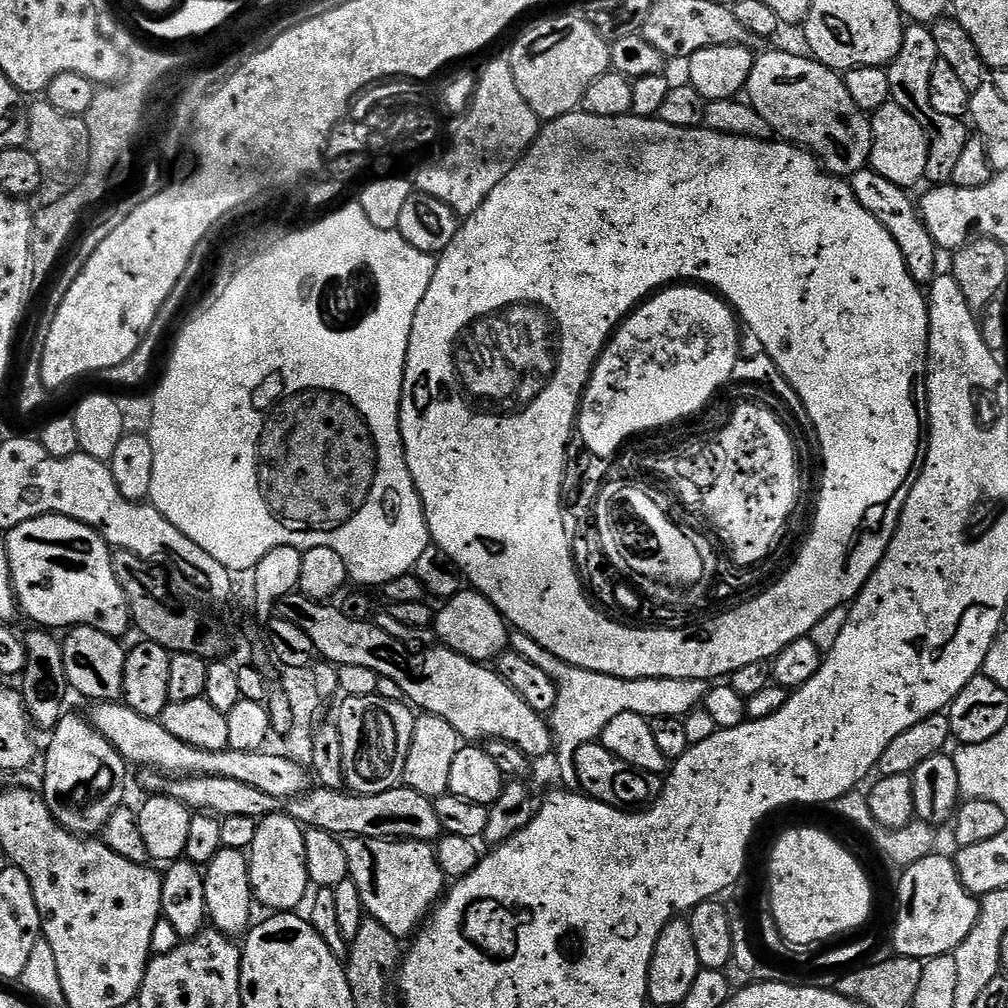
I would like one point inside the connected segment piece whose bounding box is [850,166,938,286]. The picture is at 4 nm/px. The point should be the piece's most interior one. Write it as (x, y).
(890, 204)

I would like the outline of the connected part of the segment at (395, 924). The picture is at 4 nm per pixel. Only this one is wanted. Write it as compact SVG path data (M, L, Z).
M373 836L347 837L343 846L346 850L348 874L354 886L358 886L365 913L380 922L390 934L399 938L411 937L427 921L446 891L446 877L436 861L435 847L422 840L383 840Z

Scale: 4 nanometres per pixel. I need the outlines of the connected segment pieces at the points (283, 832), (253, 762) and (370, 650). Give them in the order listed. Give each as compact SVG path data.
M284 813L264 816L257 821L254 842L248 849L248 877L255 901L274 912L295 911L303 900L310 881L306 870L305 831Z
M100 702L90 712L92 724L97 732L106 738L118 750L129 765L145 764L145 769L167 774L172 778L182 776L217 776L218 778L236 778L238 782L246 782L246 786L254 786L254 790L263 790L279 800L289 800L292 796L301 796L310 787L310 772L296 760L288 756L271 756L268 750L259 752L242 752L228 748L223 752L198 750L194 746L186 746L186 742L178 742L174 734L170 734L160 725L159 719L148 720L142 714L130 710L123 702Z
M293 594L282 598L276 603L274 612L279 619L298 626L327 663L362 666L365 670L374 670L380 678L391 678L402 689L409 705L420 707L419 711L429 716L446 718L446 722L458 730L461 741L501 740L522 750L529 758L553 755L554 741L549 721L541 713L530 710L530 706L506 686L500 673L487 663L471 660L453 648L443 646L416 650L411 656L409 645L390 638L390 634L374 622L351 620L342 614L339 606L329 606L308 596Z

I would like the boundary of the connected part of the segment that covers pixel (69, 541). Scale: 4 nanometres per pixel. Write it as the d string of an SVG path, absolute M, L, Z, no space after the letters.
M39 516L30 522L22 522L17 528L11 529L7 533L6 543L8 545L8 561L10 562L10 574L12 575L12 589L16 591L16 602L21 613L24 612L33 621L33 625L39 626L45 630L67 630L76 627L77 624L85 624L94 630L102 630L102 634L110 634L117 638L124 638L128 628L130 632L130 613L128 610L128 599L122 590L122 586L118 582L118 578L114 574L114 566L112 565L113 549L106 541L100 537L94 529L86 526L77 520L71 520L65 516Z

